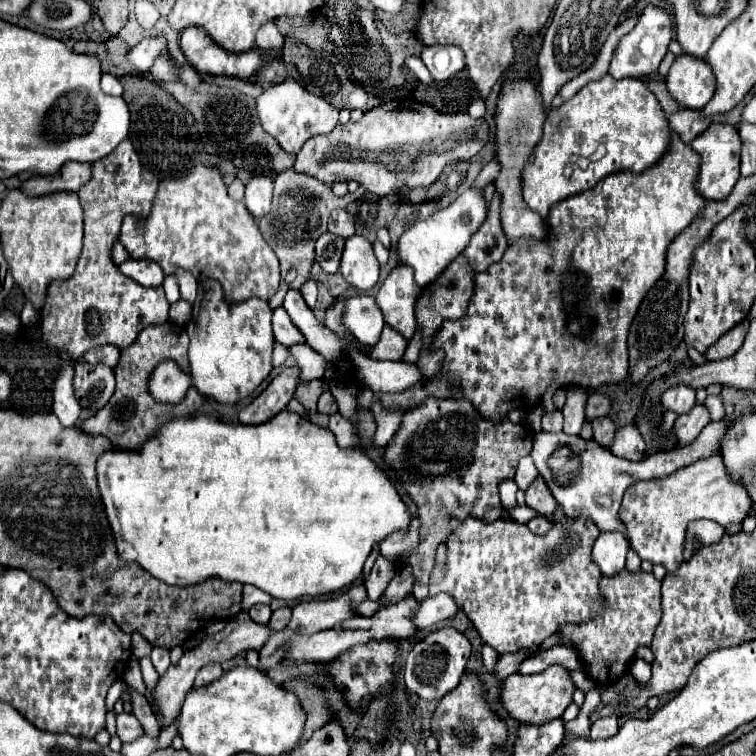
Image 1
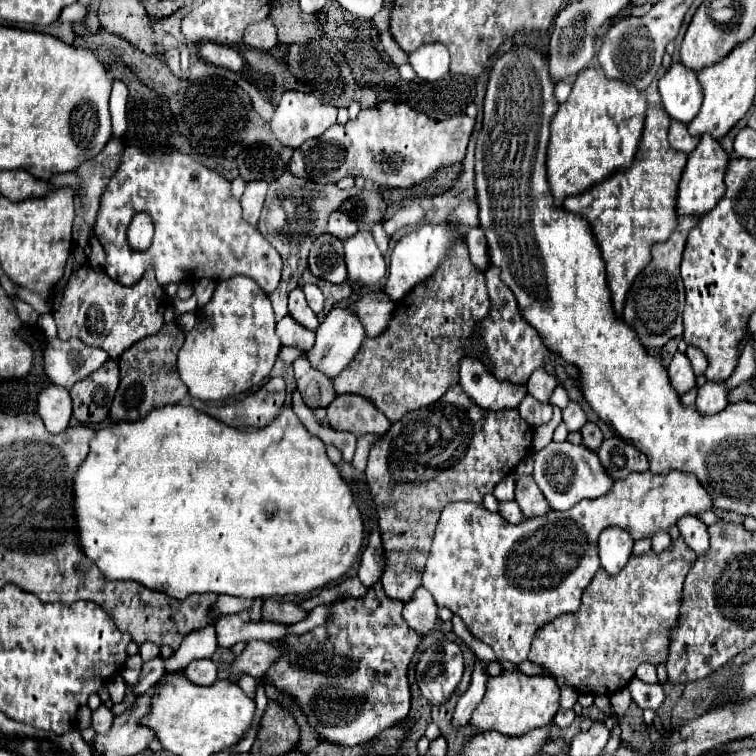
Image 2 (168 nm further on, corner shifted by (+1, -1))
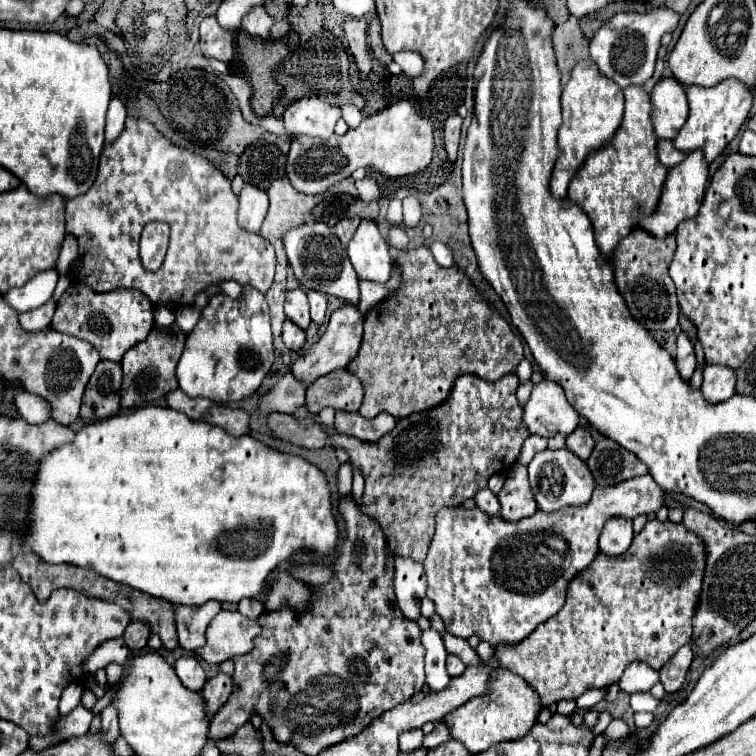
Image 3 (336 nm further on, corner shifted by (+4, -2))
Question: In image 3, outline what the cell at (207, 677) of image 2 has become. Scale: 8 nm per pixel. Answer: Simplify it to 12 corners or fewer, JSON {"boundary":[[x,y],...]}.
{"boundary":[[180,657],[174,671],[182,685],[200,691],[206,673],[196,657]]}

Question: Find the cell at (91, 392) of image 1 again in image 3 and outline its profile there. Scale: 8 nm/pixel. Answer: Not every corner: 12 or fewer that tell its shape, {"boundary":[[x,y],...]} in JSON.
{"boundary":[[100,361],[86,385],[80,419],[120,409],[120,363]]}

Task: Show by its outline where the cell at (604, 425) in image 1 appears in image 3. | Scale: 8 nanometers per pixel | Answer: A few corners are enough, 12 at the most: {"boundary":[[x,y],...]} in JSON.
{"boundary":[[578,427],[566,437],[566,447],[586,461],[594,449],[588,429]]}

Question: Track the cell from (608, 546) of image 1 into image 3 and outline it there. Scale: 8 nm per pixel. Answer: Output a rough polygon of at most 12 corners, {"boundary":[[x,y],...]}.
{"boundary":[[610,519],[600,535],[600,551],[620,557],[632,543],[632,521]]}

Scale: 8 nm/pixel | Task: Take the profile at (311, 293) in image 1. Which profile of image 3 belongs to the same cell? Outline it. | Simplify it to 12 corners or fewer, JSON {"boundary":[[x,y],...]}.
{"boundary":[[306,291],[312,321],[320,325],[326,313],[326,295]]}

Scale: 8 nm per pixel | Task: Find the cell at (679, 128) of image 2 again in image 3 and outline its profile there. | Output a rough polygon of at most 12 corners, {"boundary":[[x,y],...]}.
{"boundary":[[658,141],[658,159],[674,167],[684,161],[684,151],[676,151],[672,141]]}

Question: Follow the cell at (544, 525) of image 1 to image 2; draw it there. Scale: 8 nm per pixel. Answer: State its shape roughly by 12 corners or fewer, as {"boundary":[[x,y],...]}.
{"boundary":[[499,502],[499,514],[509,524],[523,522],[515,502]]}

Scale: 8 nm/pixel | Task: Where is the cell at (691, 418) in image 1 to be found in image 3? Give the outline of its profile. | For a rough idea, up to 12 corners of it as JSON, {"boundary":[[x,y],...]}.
{"boundary":[[706,365],[702,395],[722,403],[734,395],[736,373]]}

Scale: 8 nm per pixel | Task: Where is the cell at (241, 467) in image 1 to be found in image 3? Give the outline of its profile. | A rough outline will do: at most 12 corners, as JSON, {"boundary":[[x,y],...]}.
{"boundary":[[144,407],[42,457],[24,541],[174,605],[340,539],[316,465]]}

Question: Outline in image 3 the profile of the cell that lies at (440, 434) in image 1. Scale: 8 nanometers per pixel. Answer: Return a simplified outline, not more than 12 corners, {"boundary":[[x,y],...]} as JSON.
{"boundary":[[514,373],[456,379],[376,443],[272,413],[278,437],[344,449],[394,557],[508,473],[530,437]]}

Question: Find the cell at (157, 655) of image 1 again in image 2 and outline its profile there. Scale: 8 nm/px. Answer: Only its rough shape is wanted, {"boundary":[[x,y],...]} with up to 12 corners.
{"boundary":[[161,656],[143,662],[139,682],[129,692],[145,694],[163,676]]}

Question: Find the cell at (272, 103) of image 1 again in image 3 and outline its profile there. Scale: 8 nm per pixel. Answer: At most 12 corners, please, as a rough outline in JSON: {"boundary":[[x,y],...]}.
{"boundary":[[318,97],[292,101],[286,135],[328,139],[340,109]]}

